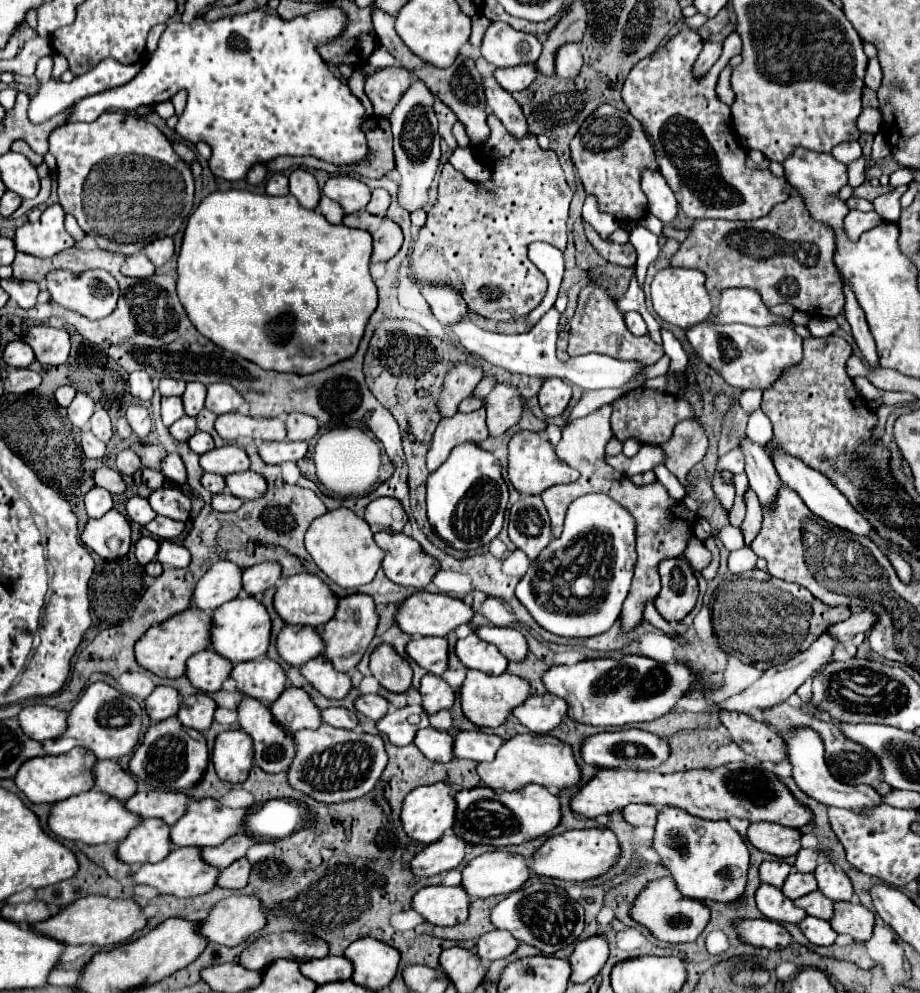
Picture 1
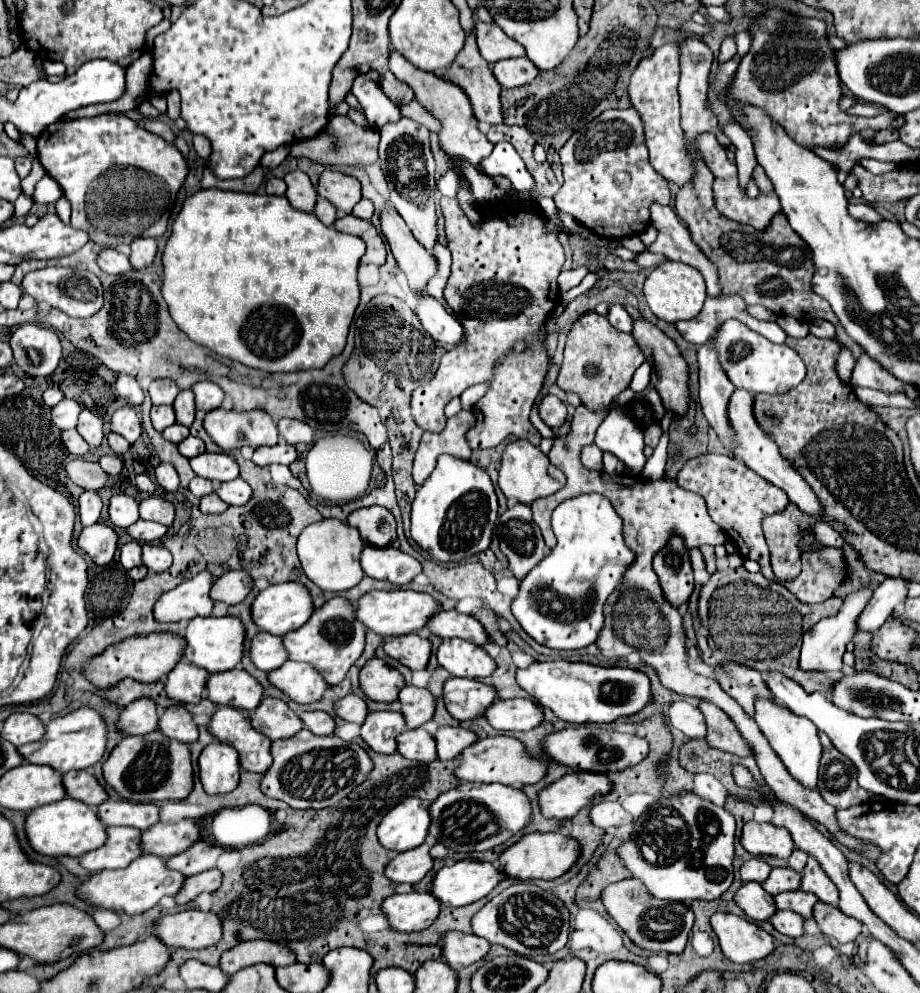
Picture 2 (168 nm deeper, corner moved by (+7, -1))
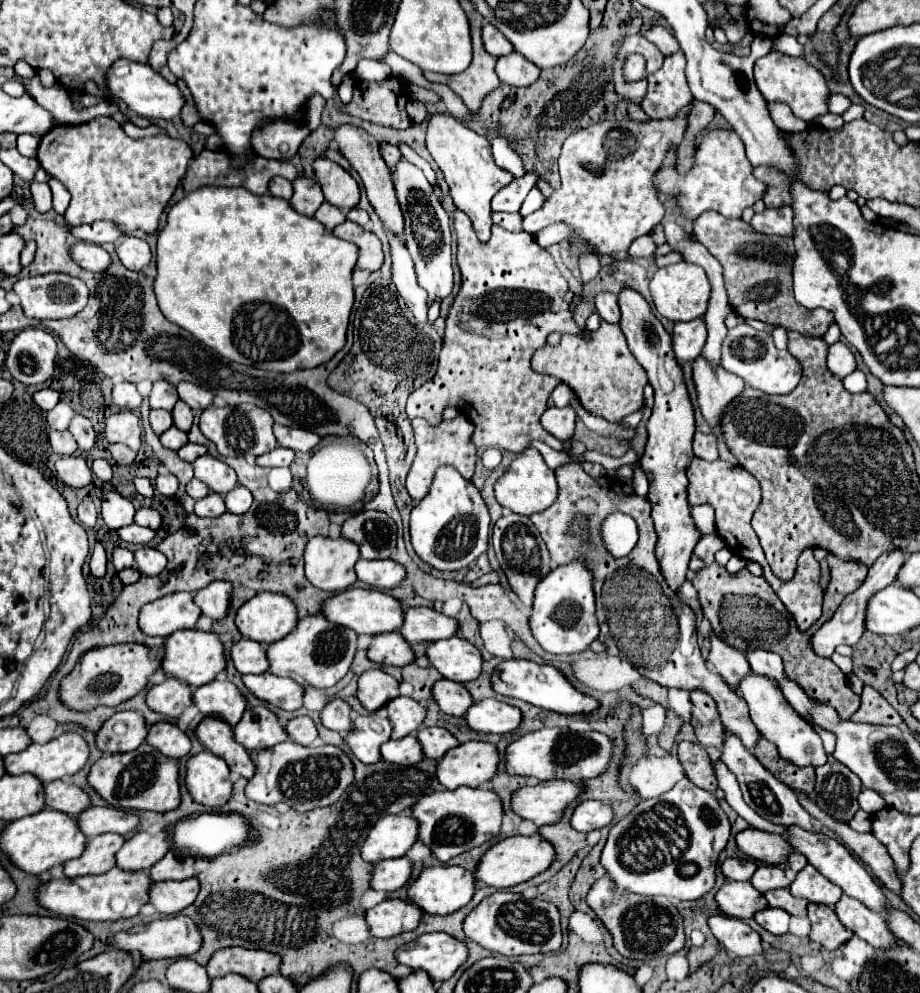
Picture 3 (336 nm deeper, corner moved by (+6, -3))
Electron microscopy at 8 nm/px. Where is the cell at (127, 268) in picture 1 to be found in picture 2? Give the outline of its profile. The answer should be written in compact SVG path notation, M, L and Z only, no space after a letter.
M103 248L97 254L97 264L107 274L123 274L123 272L131 270L131 264L129 264L127 256L125 254L119 254L113 248Z

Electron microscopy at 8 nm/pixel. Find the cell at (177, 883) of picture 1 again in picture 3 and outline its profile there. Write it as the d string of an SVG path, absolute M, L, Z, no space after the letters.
M112 868L110 872L98 874L98 876L80 876L80 878L60 878L46 882L38 892L40 906L62 914L62 916L74 916L80 920L120 920L120 918L132 918L140 914L140 908L148 902L148 890L152 888L152 878L148 878L148 872L138 870L136 874Z

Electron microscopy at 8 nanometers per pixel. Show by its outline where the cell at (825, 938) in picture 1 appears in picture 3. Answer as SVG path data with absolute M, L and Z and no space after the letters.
M766 908L762 912L758 912L754 916L754 920L766 928L772 934L786 934L788 932L788 922L790 922L790 914L784 910L776 910L776 908Z

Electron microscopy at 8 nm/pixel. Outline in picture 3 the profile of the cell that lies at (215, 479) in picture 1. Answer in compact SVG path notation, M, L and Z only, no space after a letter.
M192 478L192 480L188 482L188 486L186 486L186 492L188 492L188 496L192 496L194 500L198 500L198 498L204 498L204 496L208 496L208 494L210 494L208 486L206 486L204 482L196 480L196 478Z

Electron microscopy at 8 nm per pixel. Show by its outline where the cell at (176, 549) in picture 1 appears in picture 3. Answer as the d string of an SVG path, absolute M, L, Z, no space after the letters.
M140 548L134 552L136 558L136 568L144 574L144 576L156 576L164 570L166 566L166 558L162 552L158 552L156 548Z

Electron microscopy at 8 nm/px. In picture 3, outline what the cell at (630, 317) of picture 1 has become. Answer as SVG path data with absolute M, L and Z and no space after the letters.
M600 292L594 298L594 304L596 304L596 310L598 310L598 314L600 314L602 320L606 320L610 324L618 324L620 322L620 308L618 308L616 294Z

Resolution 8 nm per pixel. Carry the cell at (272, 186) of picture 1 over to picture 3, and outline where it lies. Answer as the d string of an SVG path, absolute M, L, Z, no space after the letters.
M274 178L270 182L270 188L268 192L272 196L278 196L278 198L284 198L284 200L290 200L292 198L292 182L286 180L286 178Z

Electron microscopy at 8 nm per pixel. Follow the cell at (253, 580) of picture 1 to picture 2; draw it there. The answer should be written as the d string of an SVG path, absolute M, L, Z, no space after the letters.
M231 570L213 582L209 596L215 602L225 602L233 606L233 604L239 604L249 594L251 586L253 586L253 580L251 576L247 576L247 572Z

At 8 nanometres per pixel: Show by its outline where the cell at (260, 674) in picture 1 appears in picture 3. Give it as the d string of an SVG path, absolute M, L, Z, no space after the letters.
M214 680L208 686L200 686L194 690L192 698L204 716L220 718L230 726L236 726L248 708L246 696L230 680Z

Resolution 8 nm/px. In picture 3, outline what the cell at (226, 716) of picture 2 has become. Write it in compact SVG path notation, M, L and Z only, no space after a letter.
M204 718L196 728L196 736L210 752L224 758L232 772L248 780L252 778L252 774L256 772L254 762L250 758L250 752L246 752L244 746L240 746L232 738L232 726L228 726L220 718Z

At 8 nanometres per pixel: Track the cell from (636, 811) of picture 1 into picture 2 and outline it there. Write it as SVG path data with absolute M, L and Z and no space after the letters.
M601 800L597 802L591 810L589 810L589 820L591 824L595 824L597 828L611 828L611 826L623 826L623 824L631 824L633 818L631 814L627 814L619 802L609 802L609 800Z

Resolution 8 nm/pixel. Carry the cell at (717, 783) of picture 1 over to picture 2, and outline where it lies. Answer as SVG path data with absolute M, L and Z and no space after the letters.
M569 772L539 790L539 808L545 818L565 820L575 816L579 808L603 798L609 790L611 782L605 774Z

